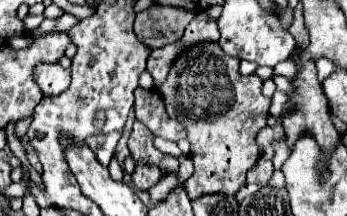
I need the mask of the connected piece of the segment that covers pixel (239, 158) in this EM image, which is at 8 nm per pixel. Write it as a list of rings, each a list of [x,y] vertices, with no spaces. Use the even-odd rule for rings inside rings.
[[[198,44],[186,50],[172,66],[166,82],[158,86],[158,92],[164,98],[166,112],[170,118],[176,116],[178,122],[186,128],[186,138],[190,142],[190,158],[194,162],[194,174],[186,180],[184,188],[194,200],[204,194],[236,194],[240,186],[246,184],[246,172],[258,162],[260,148],[256,144],[256,134],[266,126],[270,118],[270,98],[262,94],[262,80],[256,74],[242,76],[238,72],[238,58],[226,56],[218,44]]]

